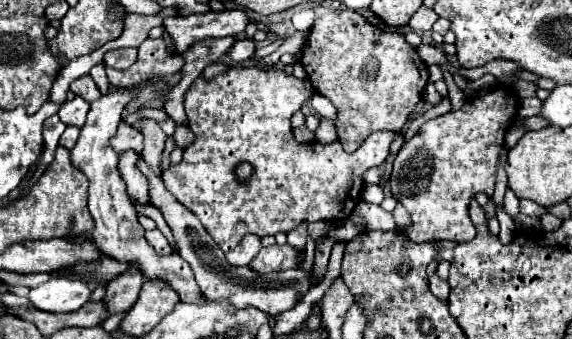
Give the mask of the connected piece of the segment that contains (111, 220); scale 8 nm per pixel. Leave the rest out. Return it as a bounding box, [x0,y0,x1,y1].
[71,94,201,302]

